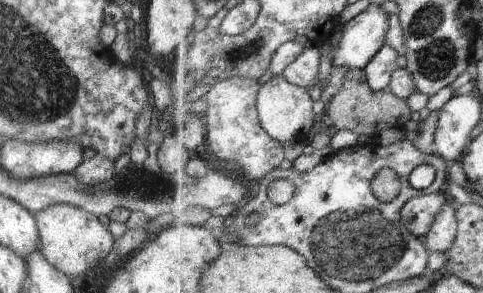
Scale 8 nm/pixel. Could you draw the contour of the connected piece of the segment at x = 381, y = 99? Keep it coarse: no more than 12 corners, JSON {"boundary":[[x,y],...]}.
{"boundary":[[366,70],[330,96],[335,130],[370,135],[413,116],[405,98],[373,90]]}

